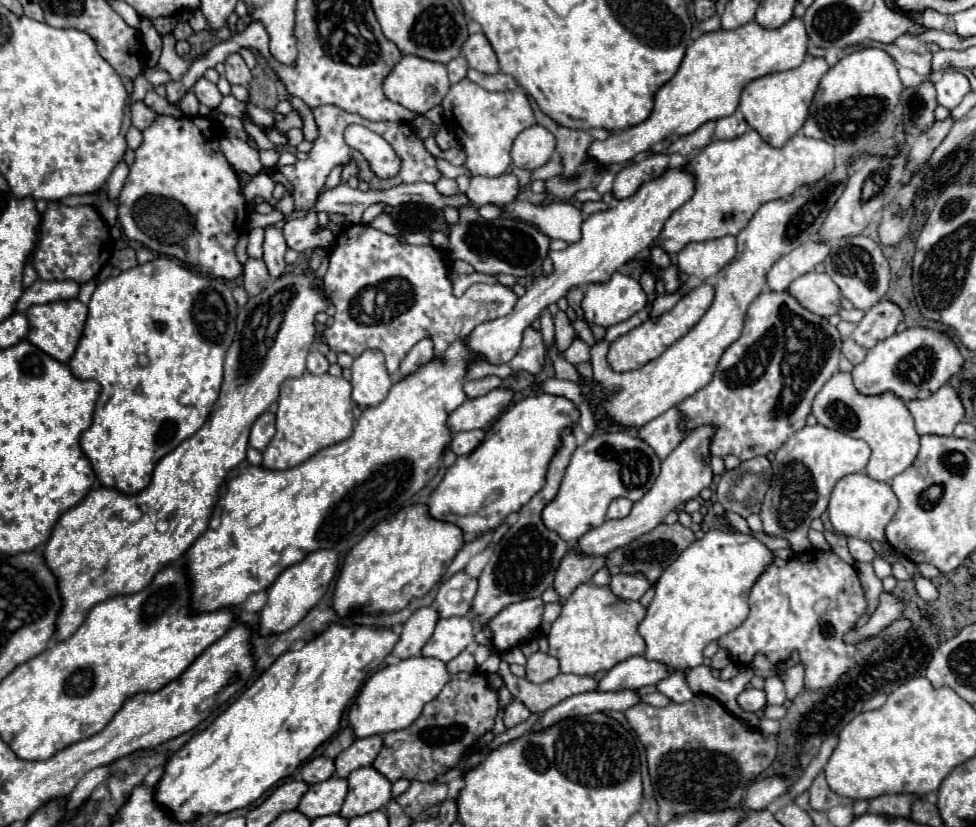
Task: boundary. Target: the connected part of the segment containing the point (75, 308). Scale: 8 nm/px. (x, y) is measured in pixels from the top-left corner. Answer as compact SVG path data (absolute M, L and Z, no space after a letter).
M77 299L55 301L55 303L45 303L45 305L33 305L27 311L27 319L29 319L29 335L27 335L27 339L35 347L39 347L47 355L51 355L53 359L67 363L73 357L75 347L79 343L79 337L81 337L85 319L87 319L87 307Z

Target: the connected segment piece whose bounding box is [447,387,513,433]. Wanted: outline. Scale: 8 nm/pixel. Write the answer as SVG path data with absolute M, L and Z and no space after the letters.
M497 387L487 395L467 399L459 409L455 409L449 415L447 425L451 427L453 433L483 429L505 411L511 399L513 399L513 391L509 387Z

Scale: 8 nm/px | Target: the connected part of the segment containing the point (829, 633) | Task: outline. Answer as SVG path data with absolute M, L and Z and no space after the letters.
M811 549L793 555L785 567L771 563L751 587L749 609L743 625L717 641L719 647L727 649L737 665L749 665L755 653L765 653L771 663L799 653L805 665L805 687L813 691L831 687L847 669L865 661L871 647L883 639L869 637L859 647L843 643L843 635L867 609L867 601L853 565L843 563L833 551Z

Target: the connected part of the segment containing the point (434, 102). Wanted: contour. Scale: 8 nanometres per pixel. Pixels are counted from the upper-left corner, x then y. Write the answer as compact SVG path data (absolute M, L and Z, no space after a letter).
M405 55L395 65L391 75L383 81L383 91L385 91L387 99L403 105L405 109L409 109L417 115L425 115L429 109L441 105L449 87L451 87L451 83L447 79L447 67L443 63L431 63L431 61L419 59L415 55Z

